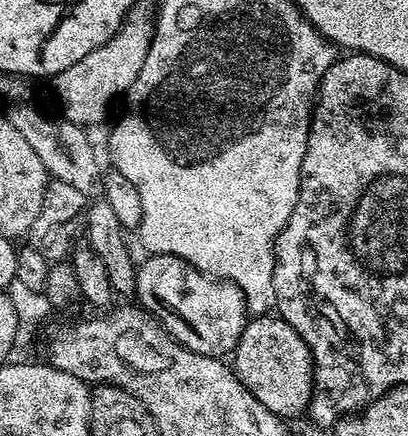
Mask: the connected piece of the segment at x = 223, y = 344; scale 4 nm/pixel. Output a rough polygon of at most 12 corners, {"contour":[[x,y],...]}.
{"contour":[[148,254],[138,306],[197,354],[223,357],[249,312],[239,287]]}

